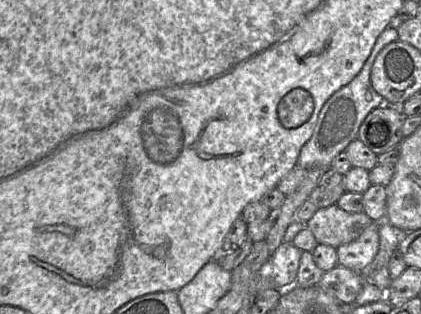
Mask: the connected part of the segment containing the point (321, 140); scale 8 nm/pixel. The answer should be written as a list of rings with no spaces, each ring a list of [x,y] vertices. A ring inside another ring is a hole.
[[[386,28],[378,36],[371,53],[363,64],[359,73],[341,89],[333,93],[321,108],[311,138],[301,148],[297,165],[307,170],[318,167],[328,169],[333,159],[345,152],[347,146],[358,136],[358,130],[366,116],[374,109],[385,105],[385,99],[372,87],[370,73],[377,54],[387,44],[398,40],[398,31],[395,28]]]

